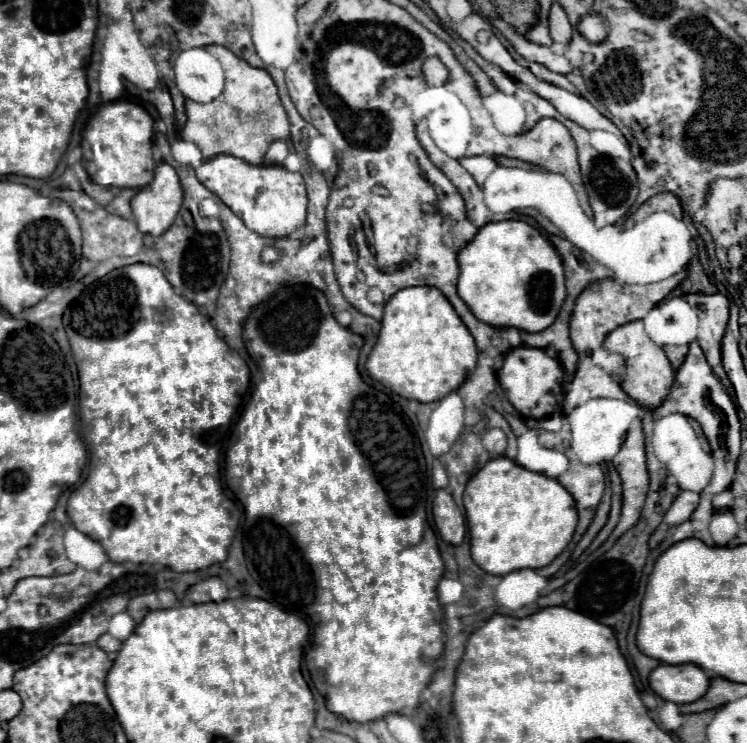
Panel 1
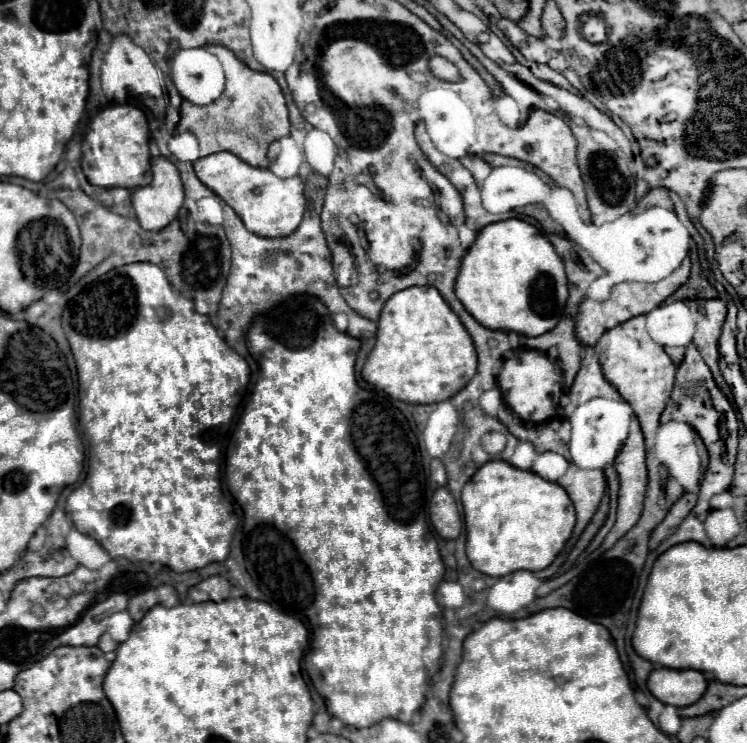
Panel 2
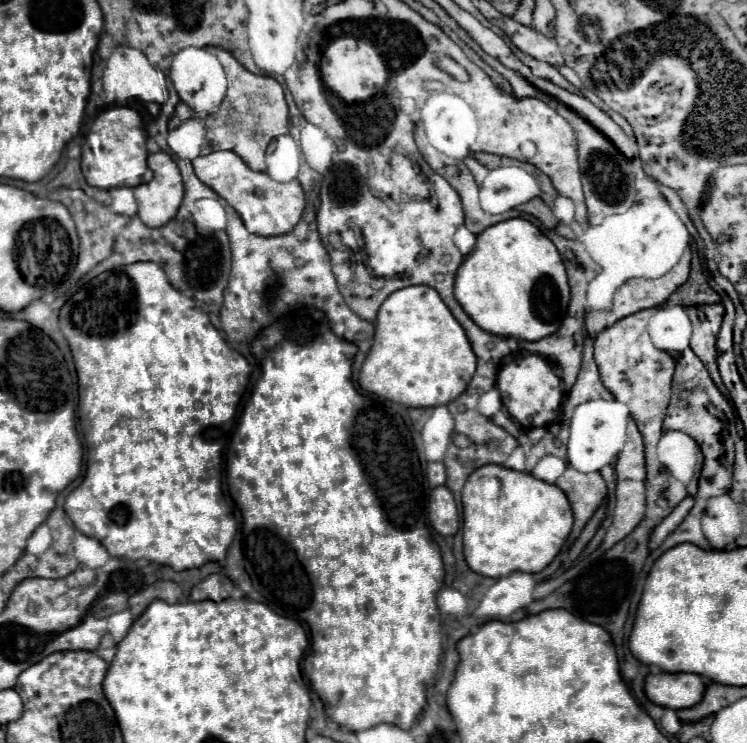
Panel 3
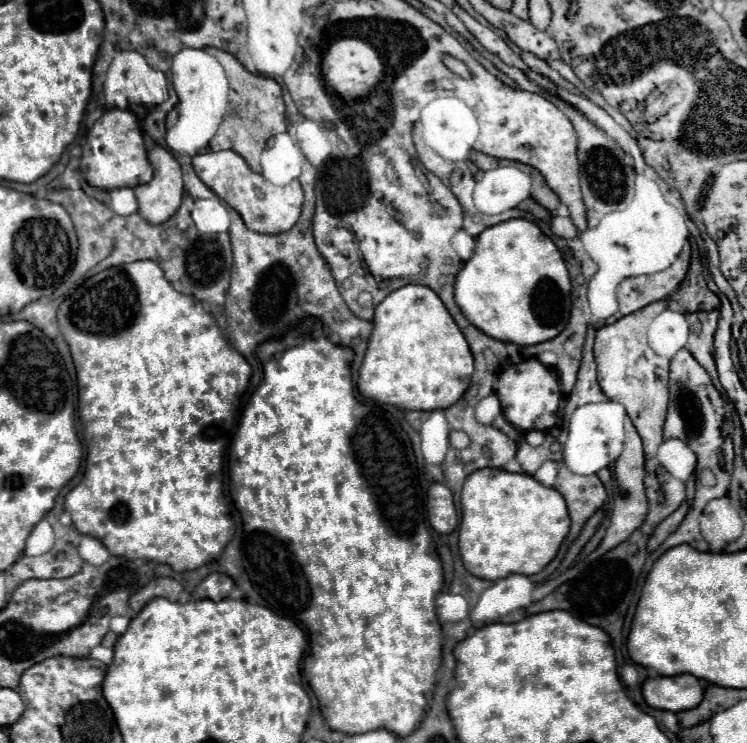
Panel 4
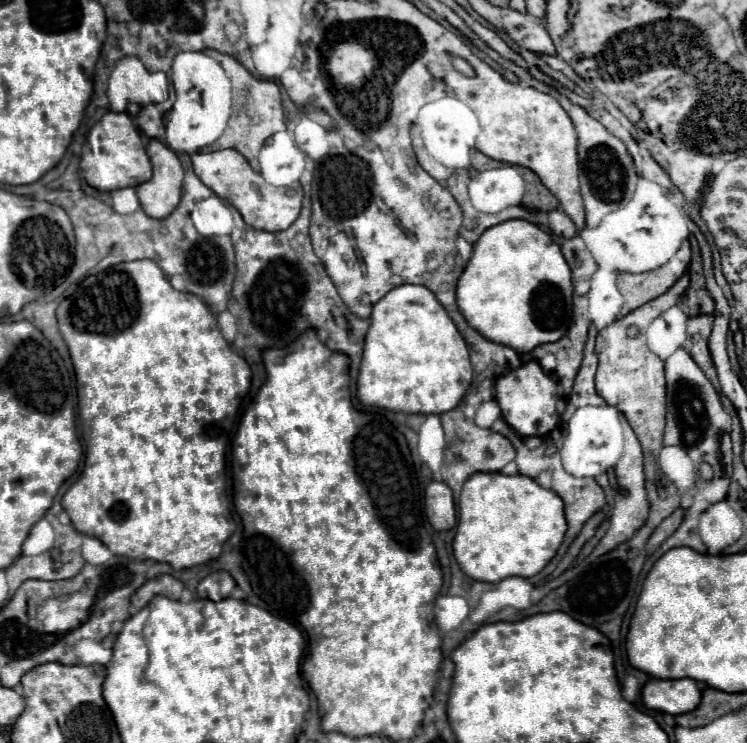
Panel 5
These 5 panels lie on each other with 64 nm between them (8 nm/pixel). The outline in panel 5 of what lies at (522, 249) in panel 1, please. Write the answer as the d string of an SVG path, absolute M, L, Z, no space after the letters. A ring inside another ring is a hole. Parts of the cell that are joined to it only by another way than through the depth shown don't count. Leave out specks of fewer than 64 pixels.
M508 220L488 228L474 244L472 258L468 260L456 288L456 300L462 316L484 338L510 346L516 352L530 352L540 344L560 340L572 322L572 278L560 246L552 242L550 234L526 220Z

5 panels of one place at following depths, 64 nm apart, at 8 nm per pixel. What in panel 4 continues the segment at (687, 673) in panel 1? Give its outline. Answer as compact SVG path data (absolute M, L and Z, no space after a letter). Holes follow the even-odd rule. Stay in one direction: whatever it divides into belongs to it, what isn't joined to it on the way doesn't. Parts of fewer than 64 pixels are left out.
M680 674L680 676L656 676L648 678L642 684L642 696L648 706L682 712L688 708L696 708L700 704L704 690L696 676Z

